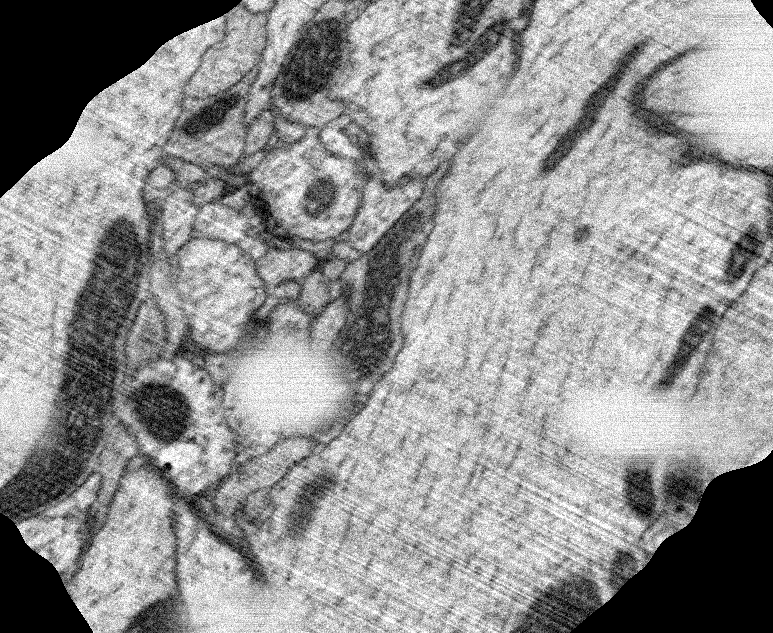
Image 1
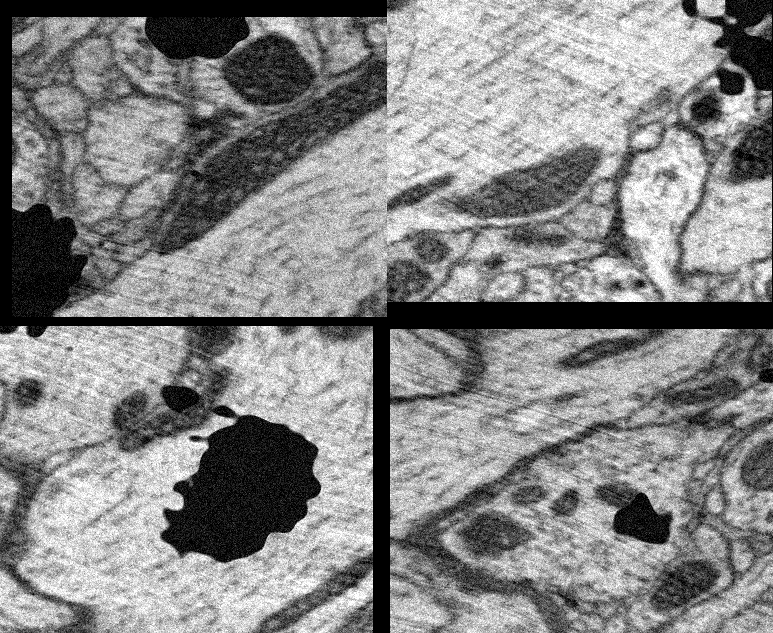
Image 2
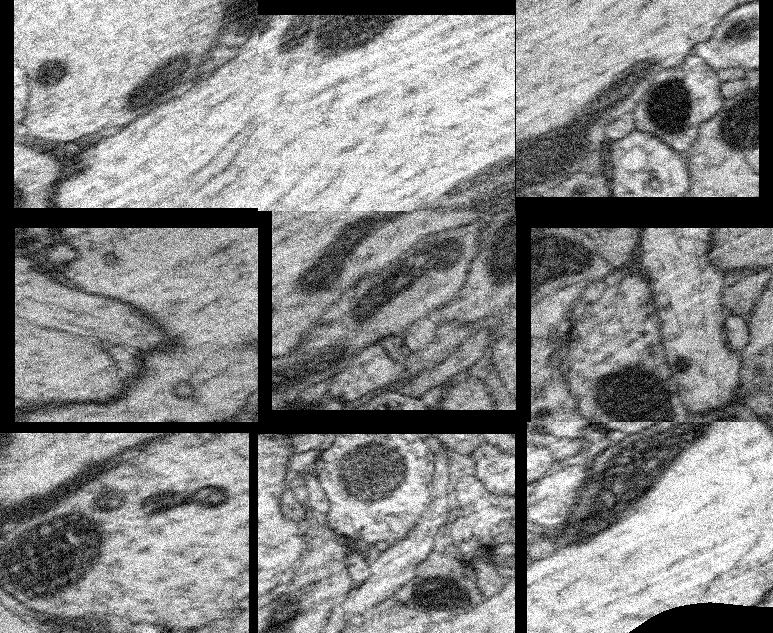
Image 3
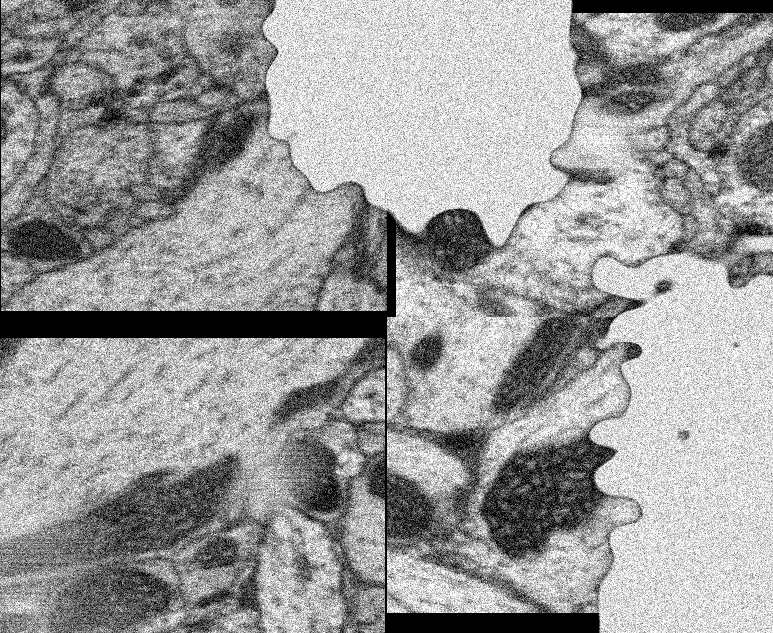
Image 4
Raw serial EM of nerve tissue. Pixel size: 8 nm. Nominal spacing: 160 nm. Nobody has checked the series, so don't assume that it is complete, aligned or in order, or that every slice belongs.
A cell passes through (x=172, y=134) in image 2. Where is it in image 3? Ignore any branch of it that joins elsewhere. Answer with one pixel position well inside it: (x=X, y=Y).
(x=504, y=474)

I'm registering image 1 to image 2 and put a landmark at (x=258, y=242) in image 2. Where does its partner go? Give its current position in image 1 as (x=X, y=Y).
(x=45, y=248)

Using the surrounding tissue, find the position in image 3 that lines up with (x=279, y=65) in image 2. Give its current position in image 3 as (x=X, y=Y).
(x=644, y=382)

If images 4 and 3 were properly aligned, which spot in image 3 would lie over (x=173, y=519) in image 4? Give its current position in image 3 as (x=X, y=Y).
(x=539, y=155)

